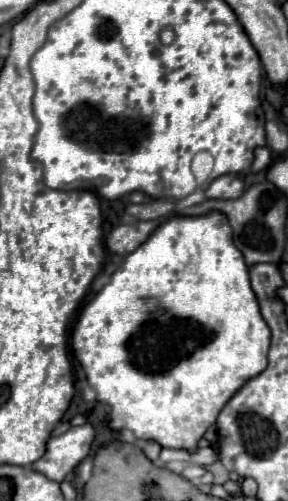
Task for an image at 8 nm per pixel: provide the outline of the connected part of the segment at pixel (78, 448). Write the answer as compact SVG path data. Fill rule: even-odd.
M82 415L70 420L74 428L62 436L50 438L46 454L34 462L32 468L56 482L62 482L70 472L74 472L74 468L90 454L90 444L94 440L94 428L92 424L84 424L86 422ZM82 424L84 426L79 426Z

